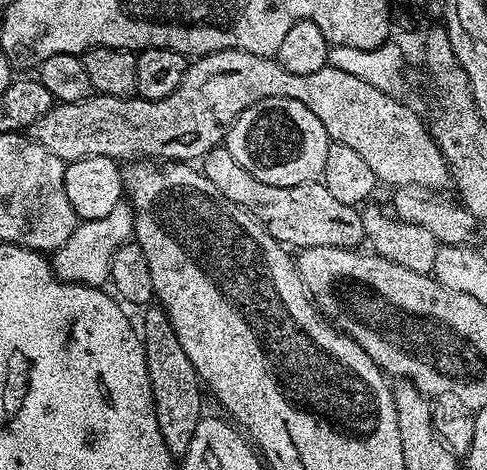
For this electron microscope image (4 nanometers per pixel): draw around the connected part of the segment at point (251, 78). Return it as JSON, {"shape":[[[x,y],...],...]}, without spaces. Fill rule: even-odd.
{"shape":[[[223,49],[206,53],[195,58],[184,73],[182,83],[166,99],[147,101],[144,97],[101,97],[93,95],[85,101],[66,103],[61,101],[53,104],[52,109],[38,123],[33,125],[30,133],[46,151],[54,151],[58,159],[64,162],[86,159],[94,155],[115,157],[117,159],[167,159],[169,161],[195,162],[207,157],[211,149],[217,148],[227,138],[231,127],[254,103],[262,99],[298,99],[318,119],[322,119],[322,127],[326,127],[329,138],[338,143],[346,143],[346,147],[354,147],[358,156],[374,171],[377,182],[381,186],[411,187],[421,191],[444,191],[449,188],[450,178],[448,164],[436,141],[429,133],[425,118],[419,117],[408,105],[403,105],[399,96],[384,93],[378,87],[366,83],[366,79],[358,79],[358,75],[350,75],[350,71],[338,71],[327,63],[320,71],[310,75],[294,75],[272,57],[254,55],[237,49]]]}

